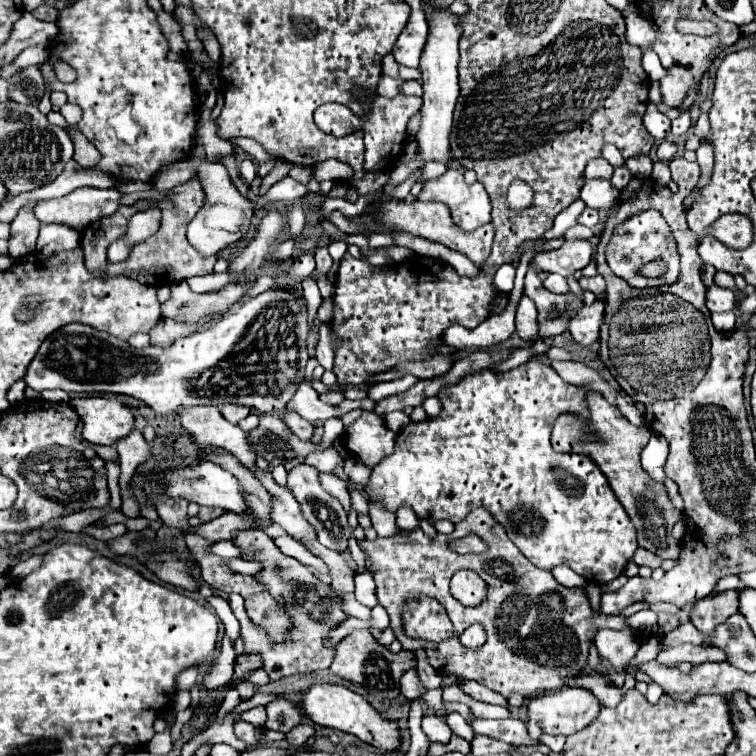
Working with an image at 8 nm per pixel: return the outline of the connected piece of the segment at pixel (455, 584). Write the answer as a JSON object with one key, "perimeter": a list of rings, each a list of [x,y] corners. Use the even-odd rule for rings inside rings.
{"perimeter":[[[459,571],[451,579],[451,593],[463,605],[477,605],[485,599],[487,587],[477,575],[473,575],[473,571]]]}

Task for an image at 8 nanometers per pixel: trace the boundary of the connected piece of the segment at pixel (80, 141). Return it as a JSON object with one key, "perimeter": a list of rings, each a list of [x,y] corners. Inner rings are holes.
{"perimeter":[[[71,127],[71,137],[73,137],[73,143],[75,143],[73,159],[85,169],[95,167],[95,163],[101,161],[101,153],[81,135],[81,131],[77,127]]]}

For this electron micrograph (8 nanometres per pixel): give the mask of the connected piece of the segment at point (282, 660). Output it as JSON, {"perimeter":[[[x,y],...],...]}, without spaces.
{"perimeter":[[[261,529],[243,531],[243,535],[235,539],[235,545],[247,553],[247,559],[263,563],[265,569],[257,575],[257,579],[269,585],[269,591],[277,601],[285,603],[285,609],[291,613],[295,623],[291,631],[291,641],[283,645],[271,645],[269,635],[257,625],[253,625],[253,631],[241,631],[245,641],[245,651],[257,651],[261,655],[265,663],[265,671],[269,673],[271,681],[277,681],[281,677],[289,677],[295,673],[311,673],[311,671],[327,669],[333,661],[335,649],[327,649],[323,645],[323,635],[335,629],[345,619],[345,613],[341,611],[341,597],[337,597],[337,593],[327,583],[319,581],[309,567],[301,565],[293,557],[285,557],[275,547],[273,539]]]}

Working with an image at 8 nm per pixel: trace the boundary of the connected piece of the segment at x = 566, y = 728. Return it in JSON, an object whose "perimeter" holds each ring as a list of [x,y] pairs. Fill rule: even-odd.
{"perimeter":[[[561,687],[557,691],[547,691],[547,693],[537,695],[527,701],[527,730],[535,740],[538,740],[543,733],[569,737],[575,731],[581,731],[583,727],[591,725],[597,719],[601,709],[603,709],[603,705],[591,691]]]}

